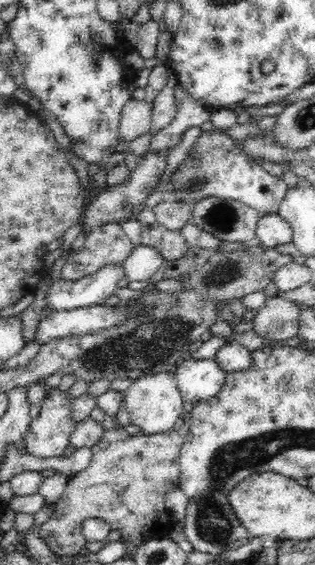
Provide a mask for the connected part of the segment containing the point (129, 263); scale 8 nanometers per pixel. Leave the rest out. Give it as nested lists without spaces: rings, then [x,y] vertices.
[[[143,244],[134,246],[131,254],[122,262],[125,276],[130,281],[150,279],[163,264],[164,258],[157,249]]]

